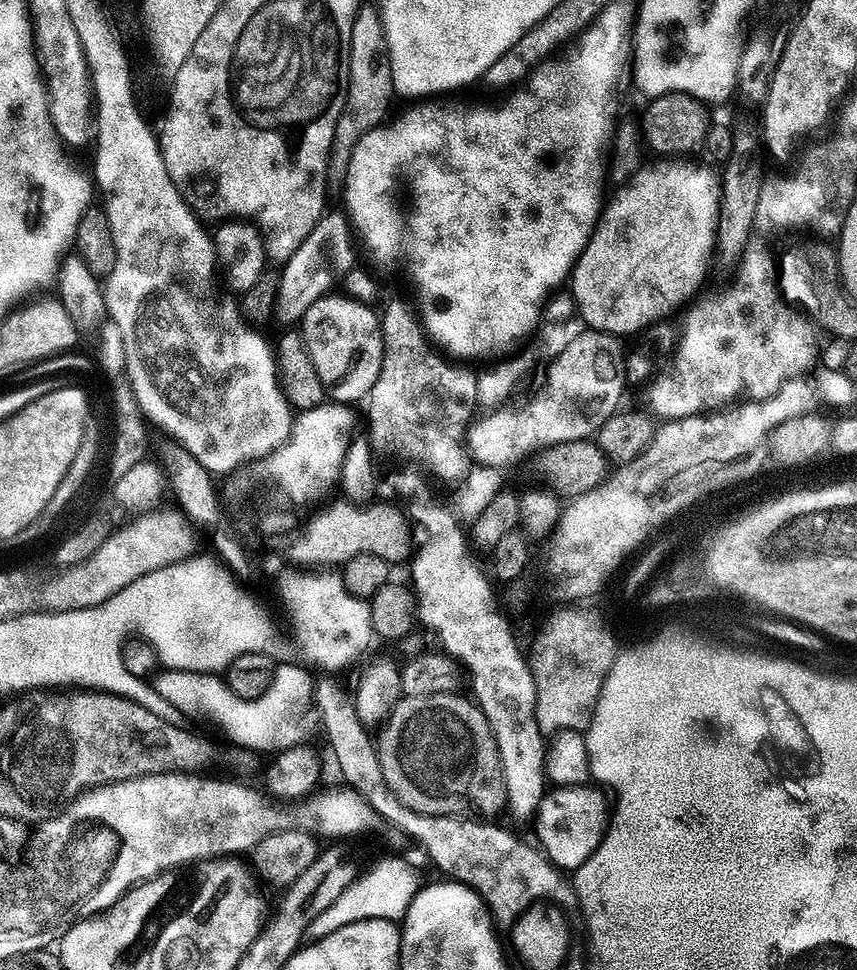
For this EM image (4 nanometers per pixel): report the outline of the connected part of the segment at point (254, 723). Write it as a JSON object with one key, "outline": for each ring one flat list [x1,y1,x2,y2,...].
{"outline":[[290,662,277,665,270,686,254,700,239,698,221,675,210,672,164,668,153,677,152,687,158,696,166,698,191,720,214,724,233,745,258,754,274,754,301,743,304,708,310,706,314,698,314,679,302,667]]}

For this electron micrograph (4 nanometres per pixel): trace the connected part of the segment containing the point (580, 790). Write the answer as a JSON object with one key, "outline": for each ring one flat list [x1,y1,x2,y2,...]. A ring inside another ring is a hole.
{"outline":[[588,784,556,786,540,800,536,823,540,834,539,847,544,856,560,870,575,870,594,854,602,842,604,831,610,819,610,800,603,796,601,789]]}

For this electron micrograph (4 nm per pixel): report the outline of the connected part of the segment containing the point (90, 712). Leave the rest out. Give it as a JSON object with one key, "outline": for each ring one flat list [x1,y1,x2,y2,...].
{"outline":[[72,690,64,694,60,712,64,712,64,732,72,736,72,748,76,748,76,768,80,768,80,772,76,772,76,784,81,784,85,790,95,788,97,784,112,784,116,780,153,776,159,772,200,774,216,760,214,741,199,736,191,727,172,726,138,702,122,696,97,694,92,690]]}

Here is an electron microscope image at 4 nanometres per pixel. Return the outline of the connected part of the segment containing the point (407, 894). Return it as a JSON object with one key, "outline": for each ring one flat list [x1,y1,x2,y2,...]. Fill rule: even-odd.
{"outline":[[396,856,382,858,366,872,361,871,354,882,342,890,338,898,310,922,310,926,306,928,304,941,312,943,321,940,326,934,334,933,344,925,374,917,401,921,421,887,422,879,420,880,420,874,414,865]]}

